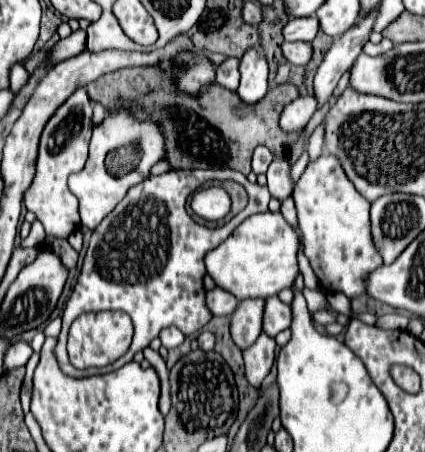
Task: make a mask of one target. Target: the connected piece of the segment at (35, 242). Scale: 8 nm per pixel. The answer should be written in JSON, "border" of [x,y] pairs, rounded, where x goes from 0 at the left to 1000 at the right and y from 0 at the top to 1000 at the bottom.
{"border":[[[80,487],[80,491],[75,491],[75,509],[71,509],[66,527],[61,527],[61,531],[52,531],[52,540],[47,540],[47,544],[94,544],[94,540],[104,535],[104,527],[108,527],[108,518],[104,518],[99,496],[94,496],[89,487]]]}

